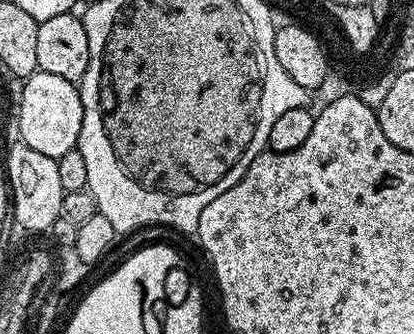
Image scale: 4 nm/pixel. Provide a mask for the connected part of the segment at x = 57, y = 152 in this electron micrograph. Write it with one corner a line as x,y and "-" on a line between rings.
38,70
25,80
22,87
18,136
21,142
29,149
37,149
37,153
45,153
45,157
54,159
76,150
83,120
83,106
78,86
61,77
53,77
53,73

